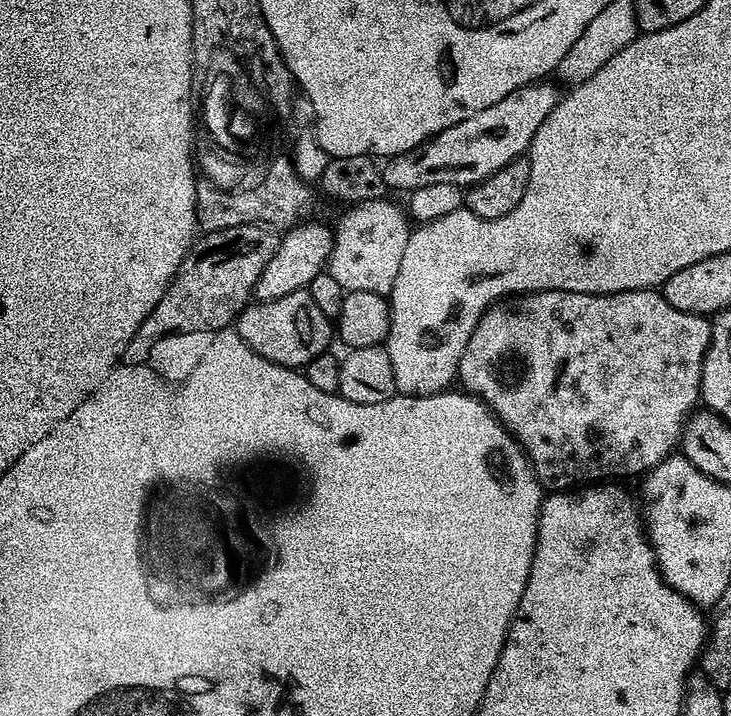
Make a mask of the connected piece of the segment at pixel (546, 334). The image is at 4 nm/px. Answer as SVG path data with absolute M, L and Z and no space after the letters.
M643 288L643 289L642 289L642 290L626 290L626 291L625 291L625 292L611 292L611 293L610 293L610 294L586 294L586 293L585 293L585 292L571 292L571 291L570 291L570 290L546 290L546 291L545 291L545 292L533 292L533 293L531 293L531 294L524 294L524 295L521 295L521 296L520 296L520 297L519 297L519 298L516 298L516 299L513 299L513 300L512 300L512 301L511 301L511 302L500 302L500 303L497 303L497 304L496 304L496 305L495 305L495 306L493 306L493 307L491 307L491 308L489 308L489 309L488 309L488 311L487 311L487 312L485 312L485 313L484 313L484 315L483 315L483 316L481 316L481 318L480 318L480 321L479 321L479 322L477 322L477 323L476 323L476 329L474 329L474 330L473 330L473 332L472 332L472 333L471 333L471 334L470 334L470 342L466 342L466 350L465 350L465 351L464 351L464 353L463 353L463 354L462 354L462 358L461 358L461 359L460 359L460 370L459 370L459 373L458 373L458 384L459 384L459 387L460 387L460 388L461 388L461 389L463 389L463 391L465 391L465 392L467 392L467 393L469 393L469 394L471 394L471 395L473 395L473 396L475 396L475 397L476 397L476 399L477 399L477 400L481 400L481 402L482 402L482 403L484 403L484 405L486 405L486 406L487 406L487 408L489 408L489 410L490 410L490 411L492 411L492 412L493 412L493 414L495 414L495 415L496 415L496 418L497 418L497 420L499 420L499 421L500 421L500 423L501 423L501 424L503 424L503 425L504 425L504 429L505 429L505 430L506 430L506 431L507 431L507 432L508 432L508 433L510 433L510 435L512 435L512 436L513 436L513 437L514 437L514 438L515 438L515 440L516 440L516 441L517 441L517 442L518 442L518 443L520 443L520 447L521 447L521 448L523 448L523 450L524 450L524 452L525 452L525 454L526 454L526 455L527 455L527 456L528 456L528 461L529 461L529 462L531 462L531 463L532 463L532 469L533 469L533 470L535 470L535 472L536 472L536 479L537 479L537 480L539 480L539 481L540 481L540 483L541 483L541 485L543 485L543 487L544 487L544 488L545 488L545 489L548 489L548 490L572 490L572 489L575 489L575 488L576 488L576 487L577 487L577 486L588 486L588 485L591 485L591 484L592 484L592 483L593 483L593 482L608 482L608 481L611 481L611 480L612 480L612 479L613 479L613 478L620 478L620 477L616 477L616 476L637 476L637 478L640 478L640 477L643 477L643 476L644 476L644 475L645 475L645 474L646 474L646 473L648 473L648 471L649 471L649 470L650 470L650 469L652 469L652 468L653 468L653 467L654 467L654 466L658 466L658 465L659 465L659 464L660 464L660 463L662 463L662 461L663 461L663 460L664 460L664 459L666 459L666 458L667 458L667 456L671 456L671 455L673 455L673 453L675 453L675 452L676 452L676 451L677 451L677 448L678 448L678 445L679 445L679 444L680 444L680 443L681 443L681 437L682 437L682 436L683 436L683 435L684 435L684 424L685 424L685 423L686 423L686 421L688 421L688 417L689 417L689 416L691 416L691 415L692 415L692 413L693 413L693 412L695 412L695 411L697 411L697 408L698 408L698 405L699 405L699 404L700 404L700 403L701 403L701 399L700 399L700 379L701 379L701 378L702 378L702 362L703 362L703 361L704 361L704 355L705 355L705 354L706 354L706 350L707 350L707 349L708 349L708 347L709 347L709 346L710 346L710 338L711 338L711 337L712 337L712 321L711 321L711 319L709 319L709 317L707 317L707 316L699 316L699 315L698 315L698 314L686 314L686 313L685 313L685 312L683 312L683 311L682 311L682 310L674 310L674 306L670 306L670 302L666 302L666 298L665 298L665 297L664 297L664 295L662 295L662 294L661 294L661 293L660 293L660 292L659 292L659 291L656 291L656 290L653 290L653 289L651 289L651 288Z

